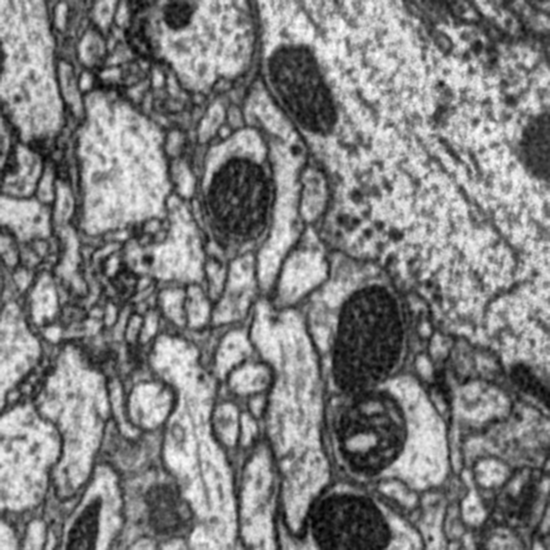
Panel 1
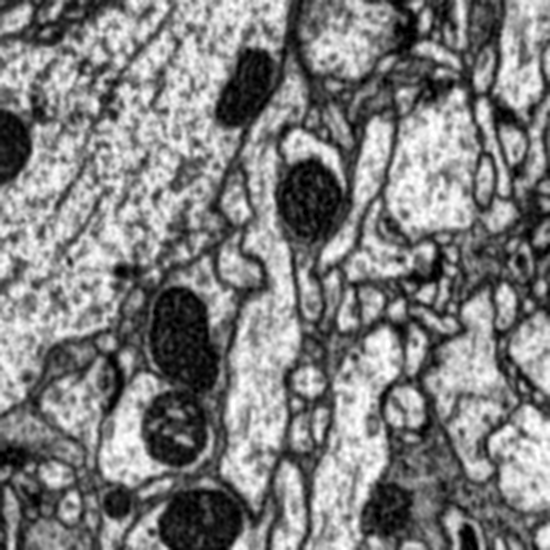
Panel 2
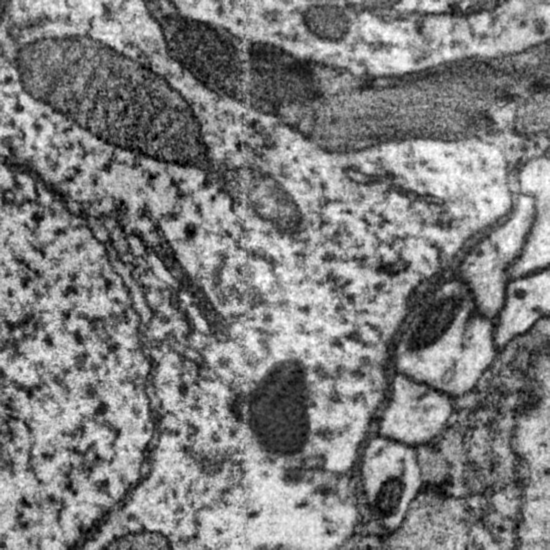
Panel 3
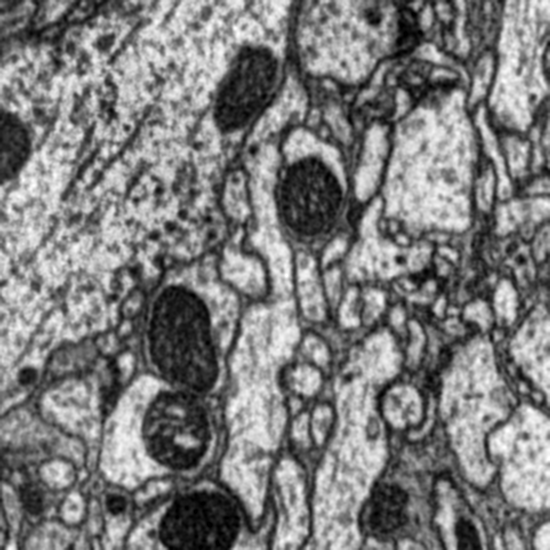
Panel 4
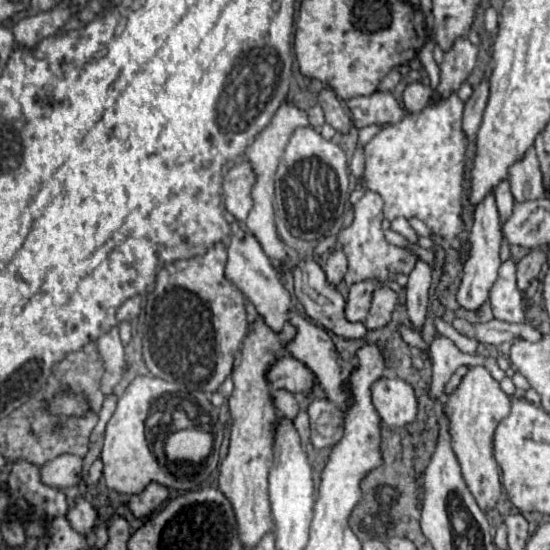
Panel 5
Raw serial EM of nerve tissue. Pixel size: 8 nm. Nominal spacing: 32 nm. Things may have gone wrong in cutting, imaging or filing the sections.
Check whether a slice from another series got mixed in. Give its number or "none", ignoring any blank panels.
3

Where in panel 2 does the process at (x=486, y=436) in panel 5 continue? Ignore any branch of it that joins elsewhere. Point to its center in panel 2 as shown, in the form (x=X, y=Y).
(x=471, y=392)

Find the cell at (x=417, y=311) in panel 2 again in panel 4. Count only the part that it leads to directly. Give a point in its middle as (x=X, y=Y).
(x=452, y=326)

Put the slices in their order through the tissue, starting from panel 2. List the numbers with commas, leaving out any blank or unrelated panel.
2, 4, 1, 5

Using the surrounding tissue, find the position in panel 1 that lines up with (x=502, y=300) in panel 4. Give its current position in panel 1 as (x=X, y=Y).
(x=47, y=300)

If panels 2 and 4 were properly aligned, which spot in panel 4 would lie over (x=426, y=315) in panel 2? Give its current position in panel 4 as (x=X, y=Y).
(x=426, y=315)

